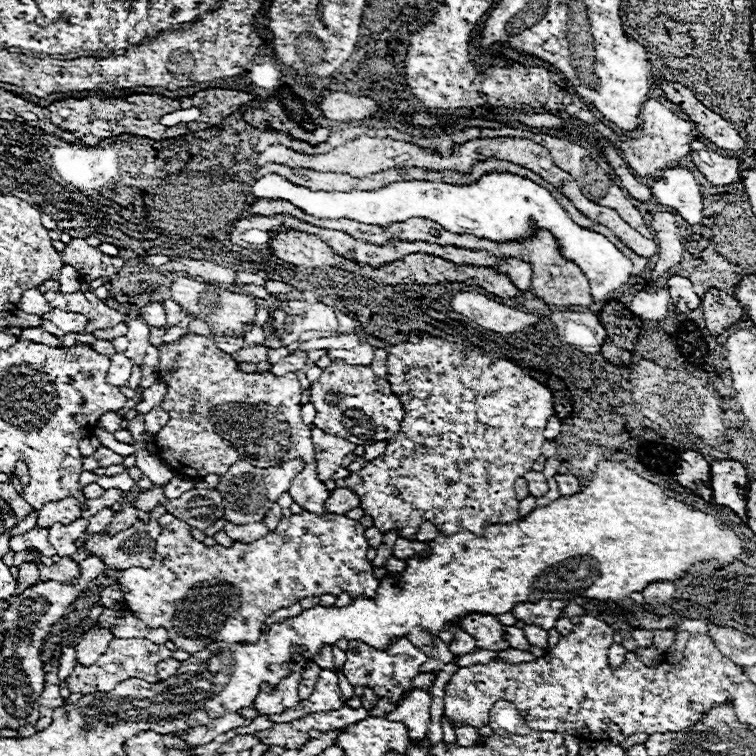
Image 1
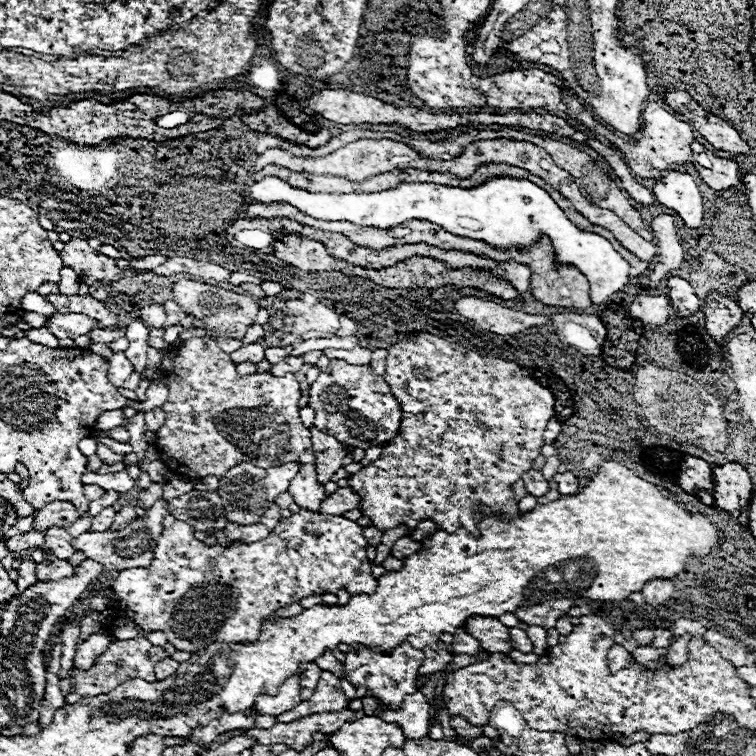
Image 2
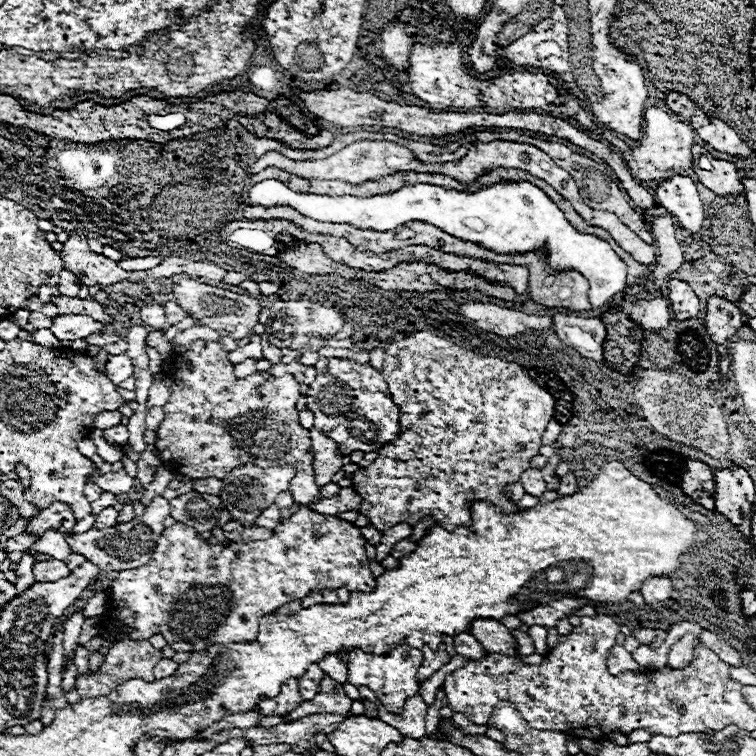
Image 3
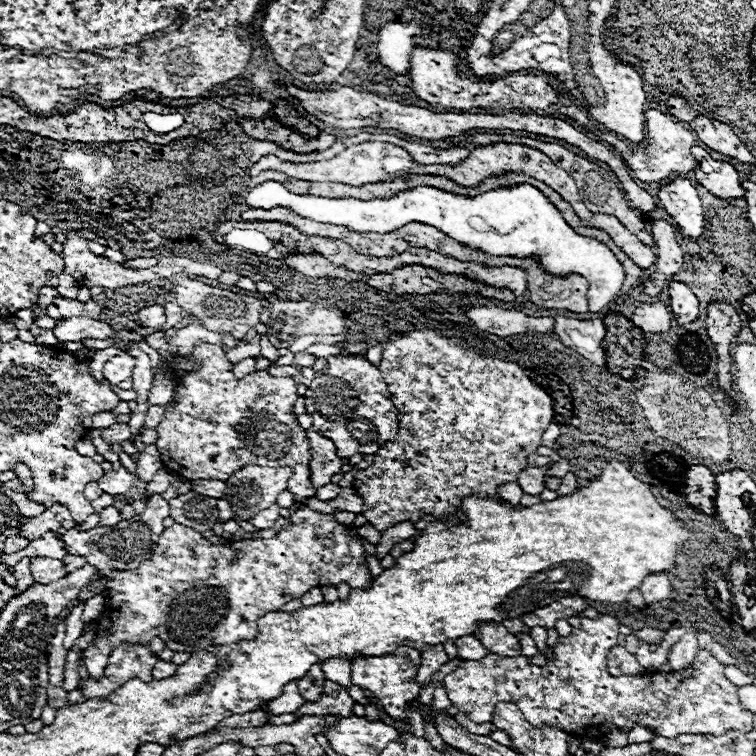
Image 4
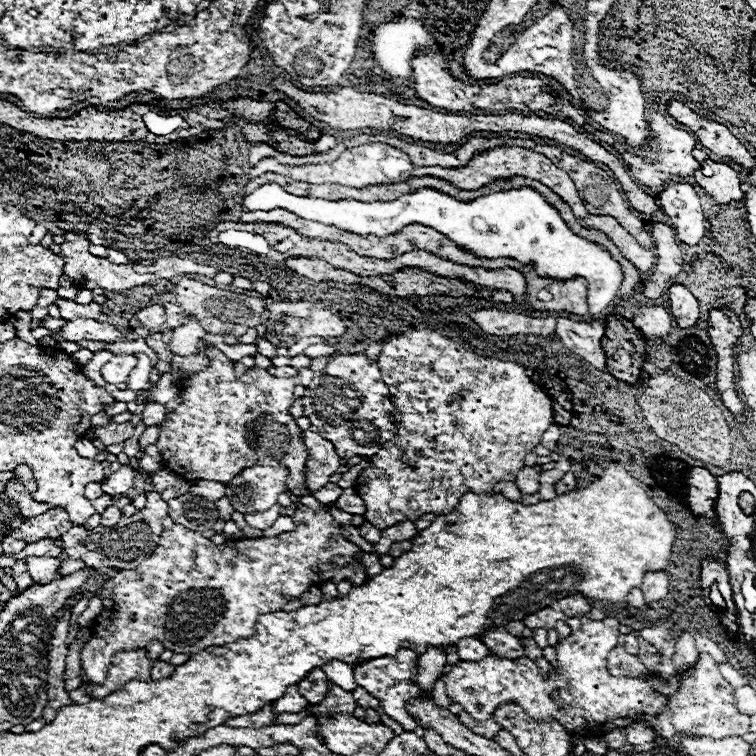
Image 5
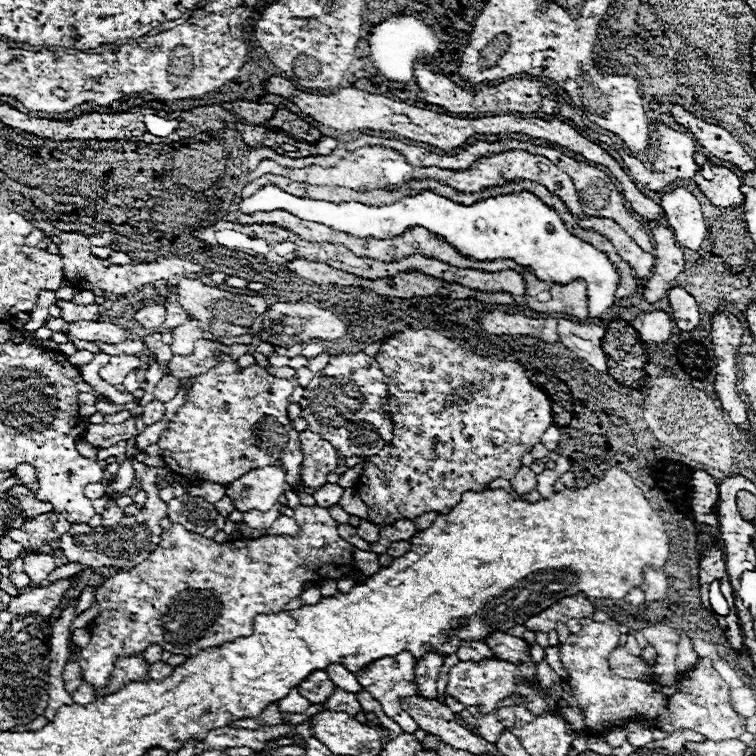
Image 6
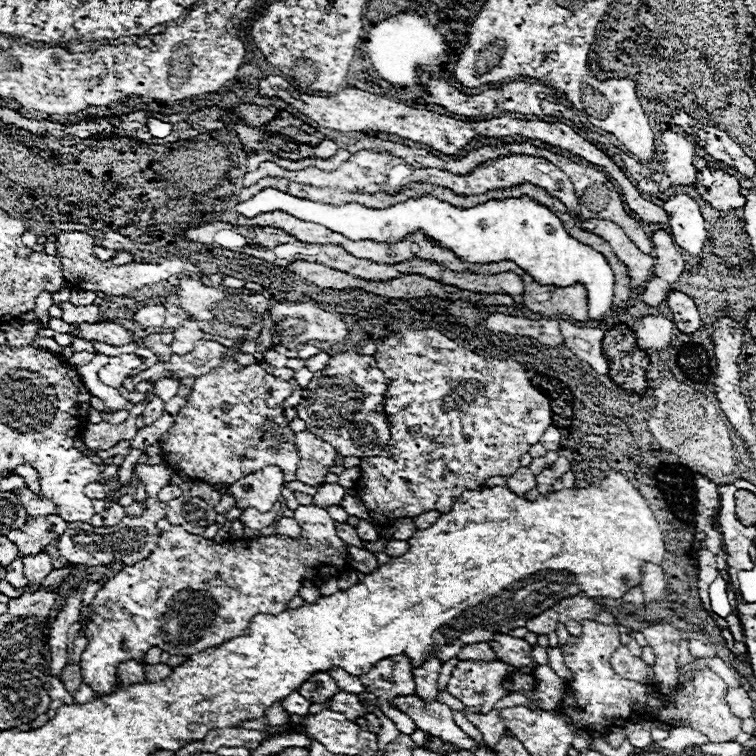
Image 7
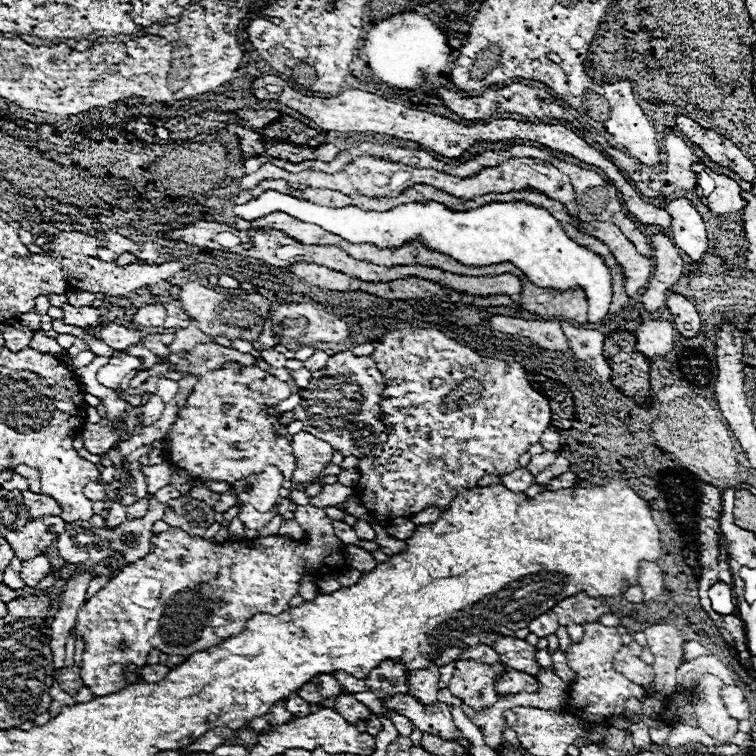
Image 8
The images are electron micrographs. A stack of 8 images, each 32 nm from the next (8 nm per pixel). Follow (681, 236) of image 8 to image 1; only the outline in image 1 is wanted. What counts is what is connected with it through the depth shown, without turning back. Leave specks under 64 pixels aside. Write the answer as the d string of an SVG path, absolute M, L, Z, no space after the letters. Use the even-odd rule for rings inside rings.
M684 166L668 168L658 180L654 180L654 186L650 190L658 204L672 206L688 224L700 224L702 194L692 170Z

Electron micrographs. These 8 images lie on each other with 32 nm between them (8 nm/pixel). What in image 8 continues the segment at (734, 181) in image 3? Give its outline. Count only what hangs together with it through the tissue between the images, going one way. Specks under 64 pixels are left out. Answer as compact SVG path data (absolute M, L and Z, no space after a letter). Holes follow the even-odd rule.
M712 172L714 176L714 192L704 198L704 204L718 214L736 214L740 212L740 186L726 174Z

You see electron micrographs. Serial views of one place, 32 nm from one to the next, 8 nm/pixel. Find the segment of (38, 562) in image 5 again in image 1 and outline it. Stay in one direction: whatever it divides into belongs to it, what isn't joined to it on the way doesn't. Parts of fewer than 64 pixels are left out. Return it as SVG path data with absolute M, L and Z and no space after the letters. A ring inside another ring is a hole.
M64 556L60 562L54 562L52 566L40 564L40 580L56 580L56 582L72 582L74 578L80 578L80 564L72 560L72 556Z

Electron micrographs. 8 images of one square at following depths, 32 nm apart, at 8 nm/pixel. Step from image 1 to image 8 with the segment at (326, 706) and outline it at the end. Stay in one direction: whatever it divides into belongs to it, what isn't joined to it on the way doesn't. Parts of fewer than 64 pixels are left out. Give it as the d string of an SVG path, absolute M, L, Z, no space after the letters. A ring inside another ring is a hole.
M338 694L336 702L334 702L336 712L340 712L346 720L352 720L352 724L356 724L356 720L366 720L370 716L370 710L358 702L352 694Z

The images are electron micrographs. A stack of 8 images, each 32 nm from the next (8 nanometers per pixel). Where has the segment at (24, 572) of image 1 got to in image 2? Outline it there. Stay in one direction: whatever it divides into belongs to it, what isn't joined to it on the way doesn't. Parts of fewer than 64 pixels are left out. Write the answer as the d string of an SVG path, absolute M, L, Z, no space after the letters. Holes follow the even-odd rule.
M24 558L20 568L18 568L18 592L24 592L24 588L36 584L38 578L36 578L36 562L32 558Z

